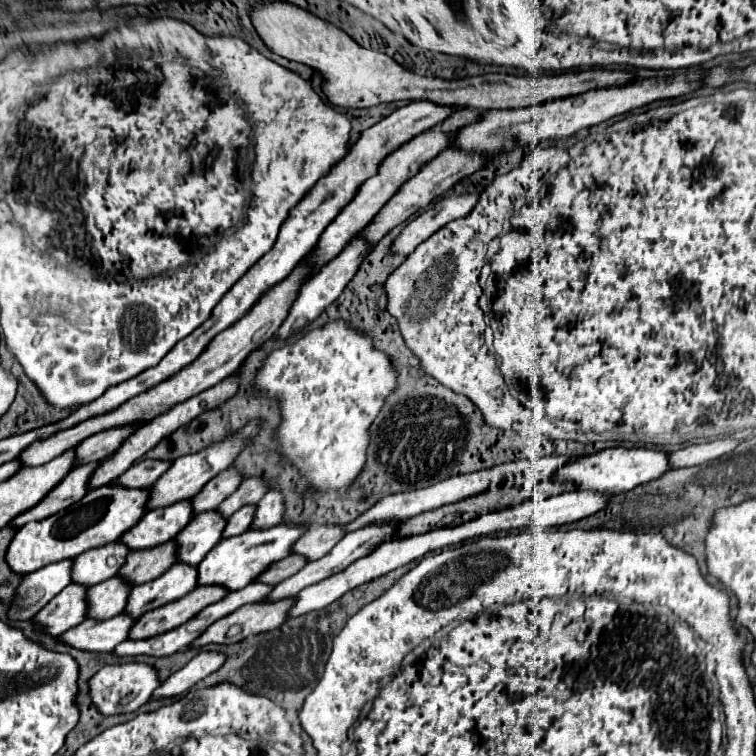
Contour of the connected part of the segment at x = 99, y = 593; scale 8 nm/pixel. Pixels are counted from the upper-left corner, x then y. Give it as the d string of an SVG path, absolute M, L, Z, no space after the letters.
M116 575L108 581L102 581L100 585L94 585L88 589L88 617L92 619L108 619L124 611L124 605L128 603L128 593L132 591L132 585L124 581L124 577Z

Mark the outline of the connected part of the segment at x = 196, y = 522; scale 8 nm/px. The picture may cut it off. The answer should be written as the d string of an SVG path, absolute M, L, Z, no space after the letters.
M216 511L198 513L192 521L176 535L178 541L178 561L188 565L198 565L202 557L222 539L226 517Z

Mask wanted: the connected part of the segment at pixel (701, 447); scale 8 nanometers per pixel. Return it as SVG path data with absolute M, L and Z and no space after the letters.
M718 439L710 443L696 443L696 445L688 445L684 449L668 453L668 461L672 461L672 467L702 465L706 461L712 461L712 459L718 459L730 453L736 445L738 445L736 439Z

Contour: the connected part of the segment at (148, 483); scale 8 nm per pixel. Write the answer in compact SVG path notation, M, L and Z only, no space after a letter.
M142 459L134 463L124 475L120 475L116 481L124 487L134 487L134 489L148 489L152 487L162 473L168 471L172 463L170 461L152 461L152 459Z

